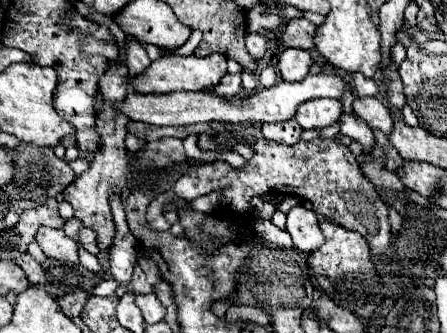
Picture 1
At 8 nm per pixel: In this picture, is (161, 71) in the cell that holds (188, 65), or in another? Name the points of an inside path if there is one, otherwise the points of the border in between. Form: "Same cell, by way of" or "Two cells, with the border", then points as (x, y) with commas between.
Same cell, by way of (182, 61)

